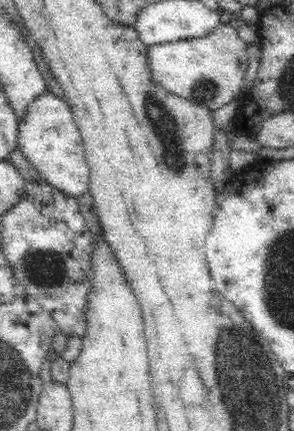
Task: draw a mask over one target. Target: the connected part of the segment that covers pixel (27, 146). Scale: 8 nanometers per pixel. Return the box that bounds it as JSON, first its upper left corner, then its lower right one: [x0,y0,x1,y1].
[18,90,90,197]

